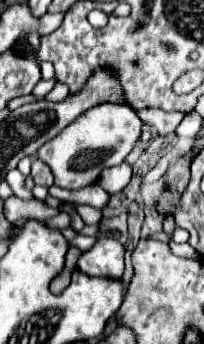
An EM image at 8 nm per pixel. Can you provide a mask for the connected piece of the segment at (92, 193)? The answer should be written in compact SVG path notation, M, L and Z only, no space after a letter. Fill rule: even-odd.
M92 184L92 186L84 188L84 192L82 192L82 202L84 202L84 204L90 204L90 206L94 206L94 208L98 208L98 210L102 210L102 208L106 208L106 204L110 202L110 194L104 192L98 184Z

